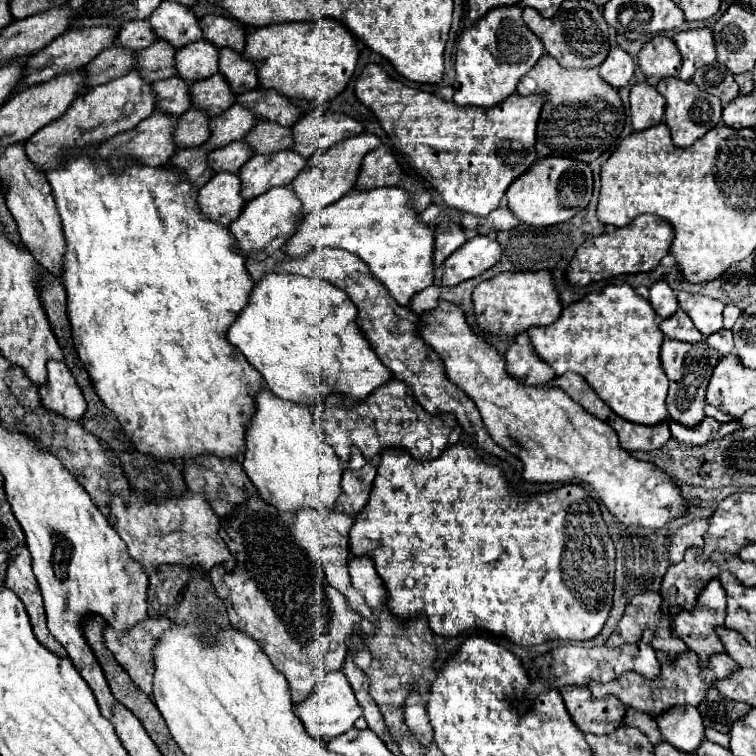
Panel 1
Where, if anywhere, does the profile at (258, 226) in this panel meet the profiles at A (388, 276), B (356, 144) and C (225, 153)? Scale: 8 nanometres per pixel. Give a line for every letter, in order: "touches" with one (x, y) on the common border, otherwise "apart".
A: touches (293, 234)
B: touches (298, 199)
C: apart

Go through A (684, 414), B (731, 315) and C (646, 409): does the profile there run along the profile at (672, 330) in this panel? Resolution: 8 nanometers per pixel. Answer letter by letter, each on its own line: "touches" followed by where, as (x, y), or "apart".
A: touches (683, 341)
B: apart
C: touches (661, 329)

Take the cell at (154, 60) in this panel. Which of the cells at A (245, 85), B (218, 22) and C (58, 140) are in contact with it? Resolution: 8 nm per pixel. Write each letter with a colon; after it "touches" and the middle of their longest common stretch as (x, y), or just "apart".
A: apart
B: apart
C: touches (143, 75)

